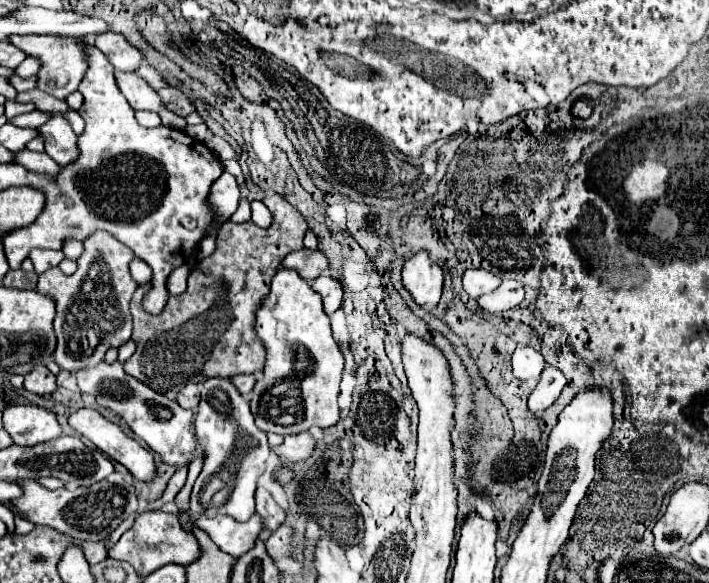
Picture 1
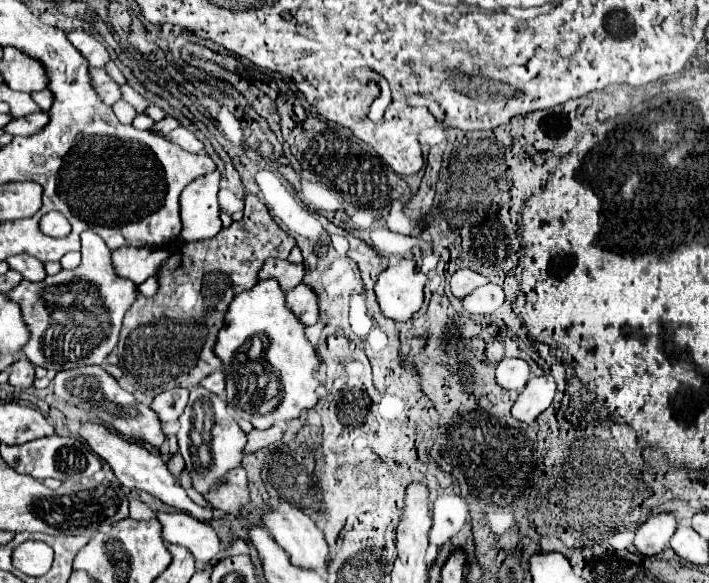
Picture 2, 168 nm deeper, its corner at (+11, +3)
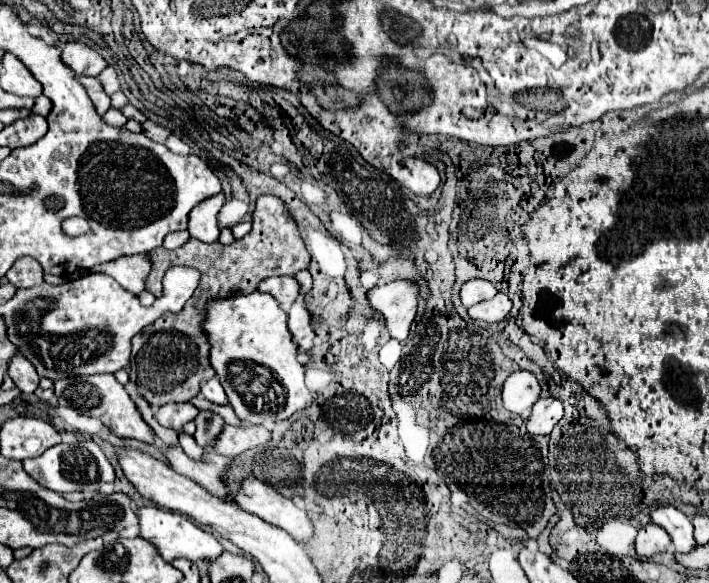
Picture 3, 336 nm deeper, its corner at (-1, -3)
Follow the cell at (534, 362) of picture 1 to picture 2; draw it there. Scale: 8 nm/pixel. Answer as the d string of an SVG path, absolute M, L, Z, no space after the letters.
M504 358L496 366L496 382L502 384L504 390L510 390L510 392L520 394L528 382L528 374L530 374L528 364L518 358Z

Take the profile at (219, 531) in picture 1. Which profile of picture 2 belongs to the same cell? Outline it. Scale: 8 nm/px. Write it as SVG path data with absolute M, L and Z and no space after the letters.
M156 512L162 524L162 537L170 544L184 546L192 552L196 562L208 562L222 550L222 542L216 530L184 512Z

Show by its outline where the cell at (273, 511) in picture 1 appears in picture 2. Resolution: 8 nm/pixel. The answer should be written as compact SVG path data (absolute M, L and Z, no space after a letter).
M236 468L224 476L224 480L218 484L218 488L210 490L204 500L214 504L214 508L226 512L226 514L238 514L240 506L248 502L248 480L244 468Z

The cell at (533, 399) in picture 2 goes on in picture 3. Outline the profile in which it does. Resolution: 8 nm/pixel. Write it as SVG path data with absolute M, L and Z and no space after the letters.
M552 396L540 398L534 404L532 414L528 418L528 432L530 434L550 434L562 416L564 416L562 400L552 398Z

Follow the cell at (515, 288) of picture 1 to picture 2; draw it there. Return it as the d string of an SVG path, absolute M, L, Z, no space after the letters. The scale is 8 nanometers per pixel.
M486 284L476 288L472 294L468 294L462 300L462 306L466 312L470 314L490 314L494 310L498 310L504 302L504 292L500 286L496 284Z

